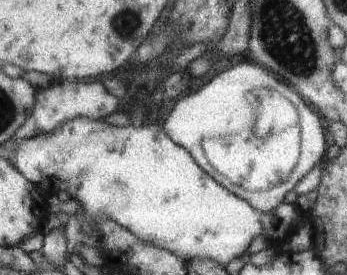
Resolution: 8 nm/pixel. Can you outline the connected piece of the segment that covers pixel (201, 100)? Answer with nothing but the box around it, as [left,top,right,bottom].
[163,61,330,214]

